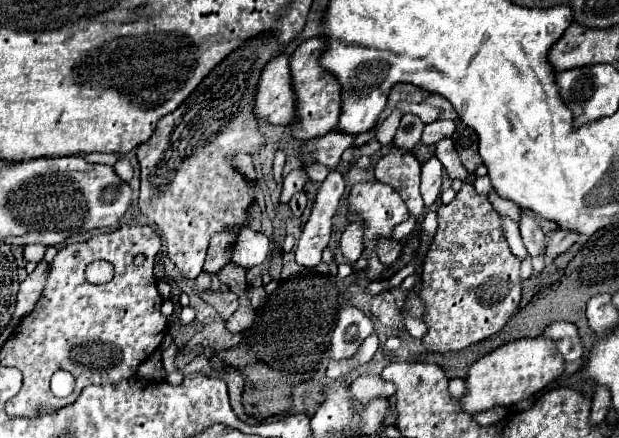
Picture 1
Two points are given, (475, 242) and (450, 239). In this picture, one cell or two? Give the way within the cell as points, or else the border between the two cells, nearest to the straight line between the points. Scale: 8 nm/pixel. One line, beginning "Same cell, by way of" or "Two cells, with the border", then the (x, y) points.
Same cell, by way of (463, 238)

